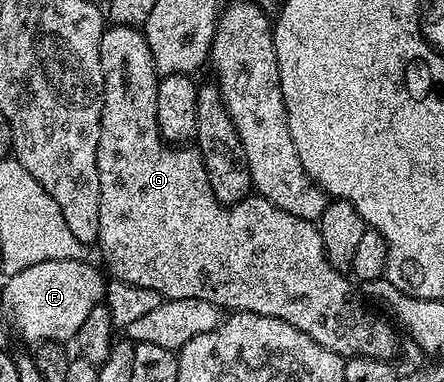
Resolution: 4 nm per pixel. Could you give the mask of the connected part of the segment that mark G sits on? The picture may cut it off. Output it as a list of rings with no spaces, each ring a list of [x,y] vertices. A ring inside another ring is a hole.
[[[111,24],[103,28],[100,39],[100,67],[102,68],[102,118],[100,119],[100,143],[96,151],[96,163],[100,175],[100,231],[96,245],[97,248],[102,248],[102,257],[107,265],[105,268],[107,270],[110,268],[117,280],[132,283],[136,287],[148,287],[148,291],[156,291],[167,301],[204,299],[204,303],[217,305],[222,311],[279,317],[284,319],[284,323],[292,323],[292,327],[304,331],[304,335],[316,339],[320,347],[328,347],[328,351],[340,355],[343,359],[371,357],[393,362],[394,356],[398,353],[399,337],[395,326],[385,316],[379,315],[373,308],[368,307],[367,302],[360,296],[355,282],[347,274],[336,271],[336,267],[328,263],[324,243],[320,239],[320,231],[315,222],[305,221],[296,215],[288,215],[288,211],[276,207],[268,199],[257,195],[248,196],[235,205],[221,205],[208,183],[208,171],[204,171],[204,159],[199,155],[197,148],[175,147],[162,140],[160,127],[156,123],[156,91],[160,74],[154,67],[152,51],[148,51],[145,32],[133,25]]]

